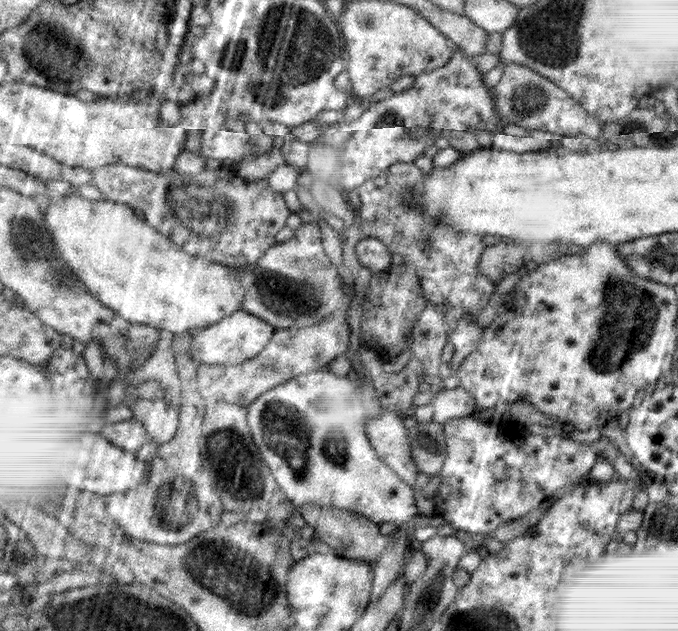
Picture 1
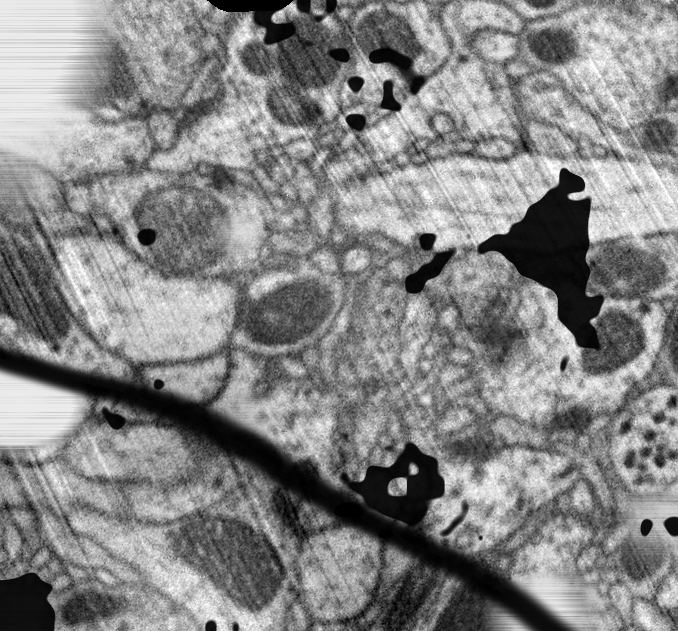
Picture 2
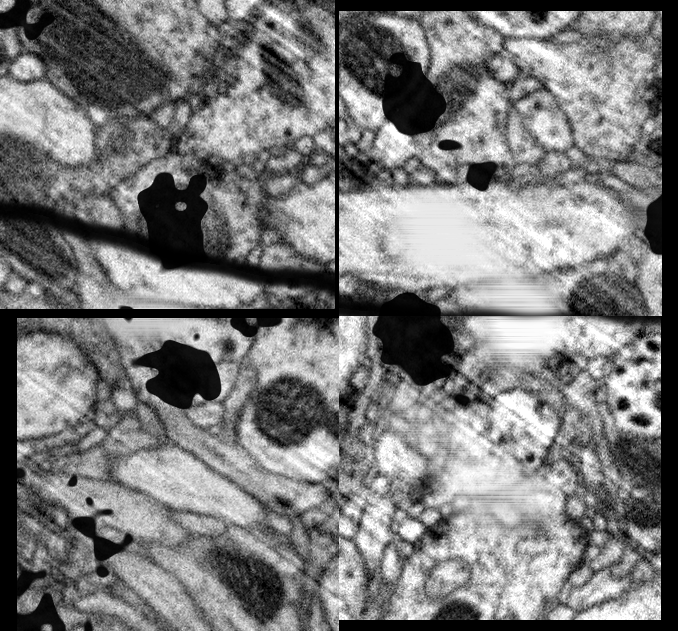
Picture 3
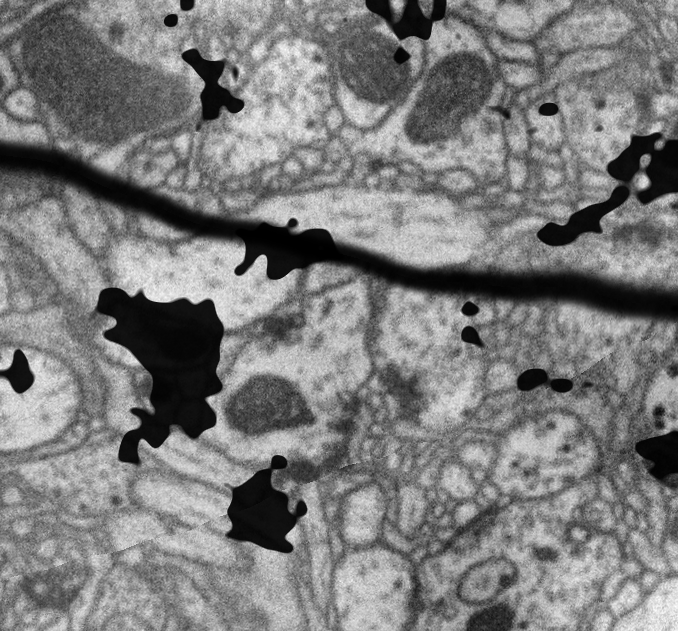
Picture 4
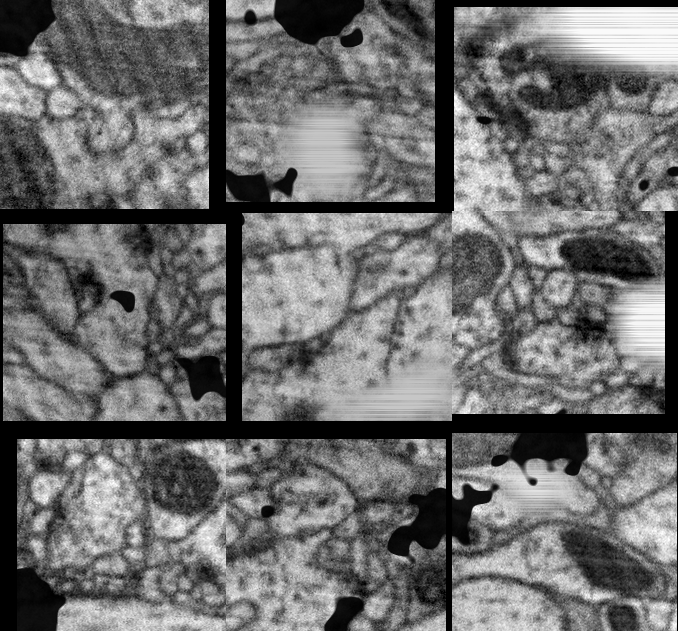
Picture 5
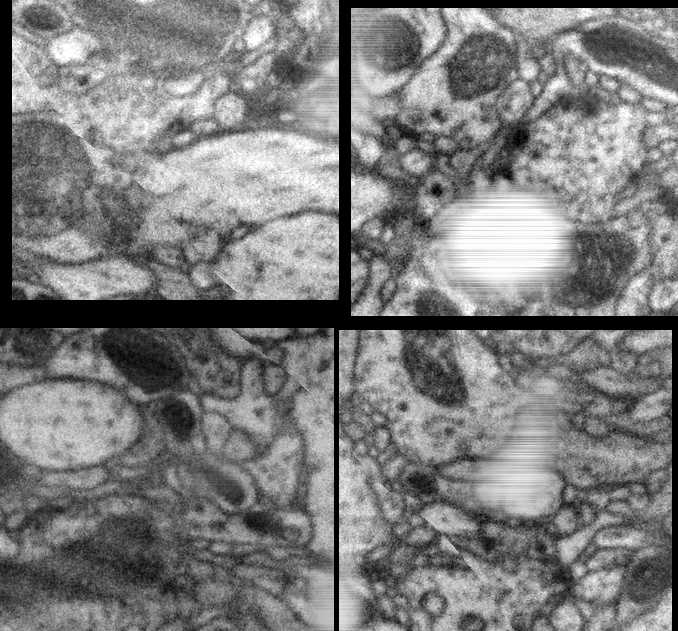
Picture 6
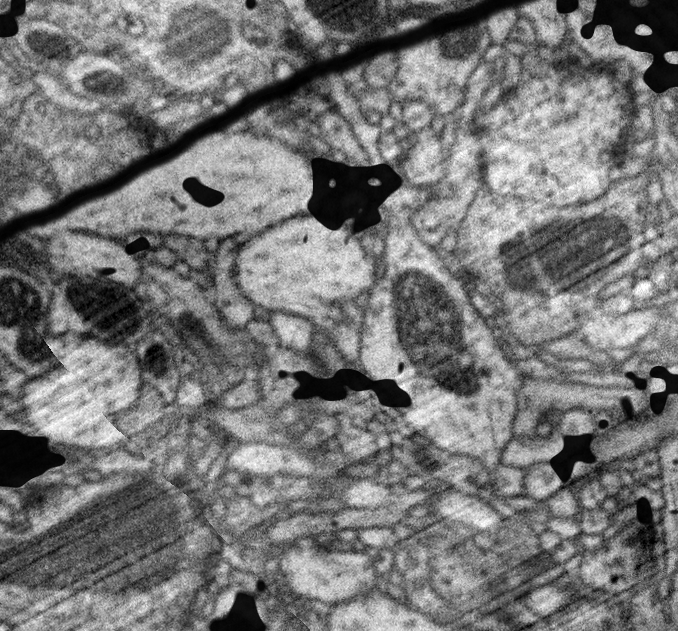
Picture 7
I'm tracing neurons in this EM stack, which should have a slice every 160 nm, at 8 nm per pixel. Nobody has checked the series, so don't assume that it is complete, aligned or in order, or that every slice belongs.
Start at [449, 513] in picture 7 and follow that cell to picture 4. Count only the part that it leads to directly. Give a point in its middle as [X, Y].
[455, 479]

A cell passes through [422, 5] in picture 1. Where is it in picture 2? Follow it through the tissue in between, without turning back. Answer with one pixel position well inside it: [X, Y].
[494, 48]

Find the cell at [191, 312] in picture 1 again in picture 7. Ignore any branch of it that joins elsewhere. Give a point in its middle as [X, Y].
[303, 267]

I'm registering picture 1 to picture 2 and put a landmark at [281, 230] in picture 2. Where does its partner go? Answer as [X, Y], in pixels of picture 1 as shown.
[302, 219]

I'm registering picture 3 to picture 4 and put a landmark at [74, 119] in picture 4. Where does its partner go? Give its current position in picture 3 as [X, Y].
[92, 83]

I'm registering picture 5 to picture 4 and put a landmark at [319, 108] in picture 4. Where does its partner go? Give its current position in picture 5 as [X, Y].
[130, 522]

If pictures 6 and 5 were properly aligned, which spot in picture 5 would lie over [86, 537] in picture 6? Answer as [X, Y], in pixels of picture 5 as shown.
[289, 85]

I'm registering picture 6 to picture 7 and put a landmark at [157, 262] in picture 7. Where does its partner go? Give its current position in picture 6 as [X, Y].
[198, 284]

